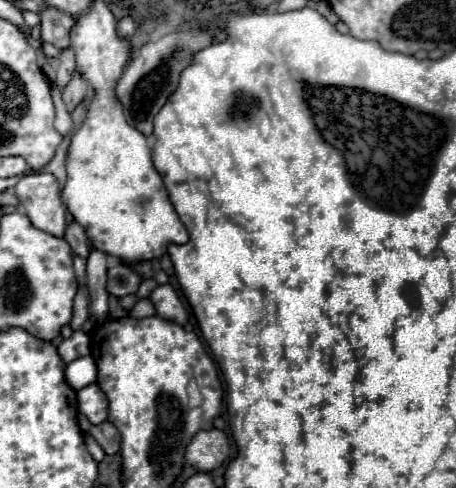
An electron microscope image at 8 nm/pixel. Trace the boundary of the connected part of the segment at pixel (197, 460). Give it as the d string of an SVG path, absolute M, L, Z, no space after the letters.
M209 429L199 431L191 439L191 445L187 445L185 461L197 471L211 471L217 469L227 459L227 455L229 455L227 435L219 429Z

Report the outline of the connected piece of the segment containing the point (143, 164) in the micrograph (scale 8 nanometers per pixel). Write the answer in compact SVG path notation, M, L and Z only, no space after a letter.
M95 1L87 15L77 17L77 25L71 29L71 49L73 35L77 73L83 73L83 79L89 83L89 103L83 125L71 137L71 145L67 151L67 181L61 191L61 201L71 213L71 217L85 229L93 249L113 255L125 265L127 261L143 261L143 257L147 257L147 261L159 259L167 253L167 245L187 243L189 235L167 197L167 189L163 185L161 175L153 167L147 137L133 125L127 125L127 119L123 117L123 105L115 101L115 81L119 81L129 61L131 41L127 37L119 37L117 19L113 17L109 5L103 1Z

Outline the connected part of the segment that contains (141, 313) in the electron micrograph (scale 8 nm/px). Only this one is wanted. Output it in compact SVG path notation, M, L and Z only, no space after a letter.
M141 299L141 301L137 301L137 305L131 309L129 315L135 317L135 319L143 319L143 317L155 315L155 309L153 309L153 305L151 305L149 299Z

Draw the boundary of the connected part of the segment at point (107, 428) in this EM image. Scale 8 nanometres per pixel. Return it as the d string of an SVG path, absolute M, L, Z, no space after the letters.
M79 414L78 422L83 432L91 433L97 439L97 443L103 447L103 451L107 455L117 455L119 453L119 449L121 449L121 433L115 429L115 425L105 421L101 425L94 426L82 414Z

